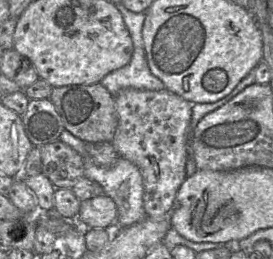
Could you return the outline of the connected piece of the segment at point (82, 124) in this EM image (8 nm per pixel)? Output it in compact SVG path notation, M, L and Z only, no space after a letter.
M99 83L93 85L67 85L52 89L50 98L62 123L73 136L86 143L111 142L117 128L114 96Z

